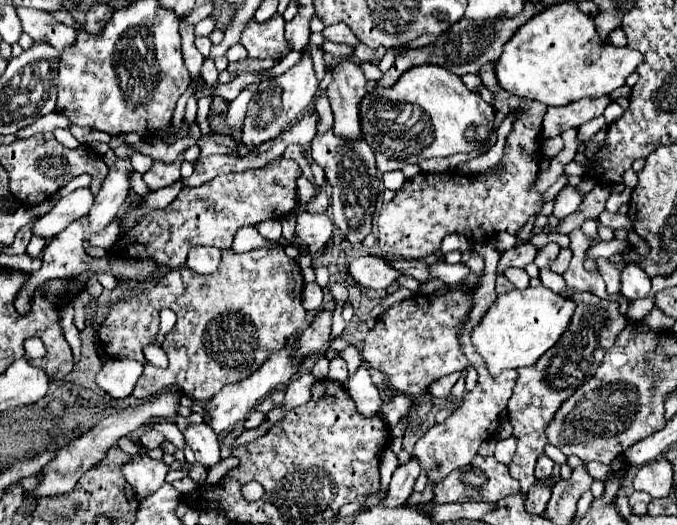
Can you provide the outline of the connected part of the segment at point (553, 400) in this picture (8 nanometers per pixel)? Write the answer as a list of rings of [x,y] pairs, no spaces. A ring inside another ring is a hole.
[[[576,292],[572,294],[572,300],[576,302],[576,310],[572,314],[572,322],[568,330],[564,332],[564,338],[540,358],[536,366],[518,370],[518,382],[514,386],[514,394],[508,400],[508,418],[514,426],[516,436],[516,454],[510,462],[510,474],[520,482],[520,492],[526,494],[534,478],[534,464],[538,456],[542,454],[548,438],[544,430],[548,428],[548,422],[552,422],[556,410],[584,384],[592,374],[596,374],[606,350],[614,346],[618,334],[628,324],[626,316],[620,312],[618,302],[598,298],[592,292]]]

